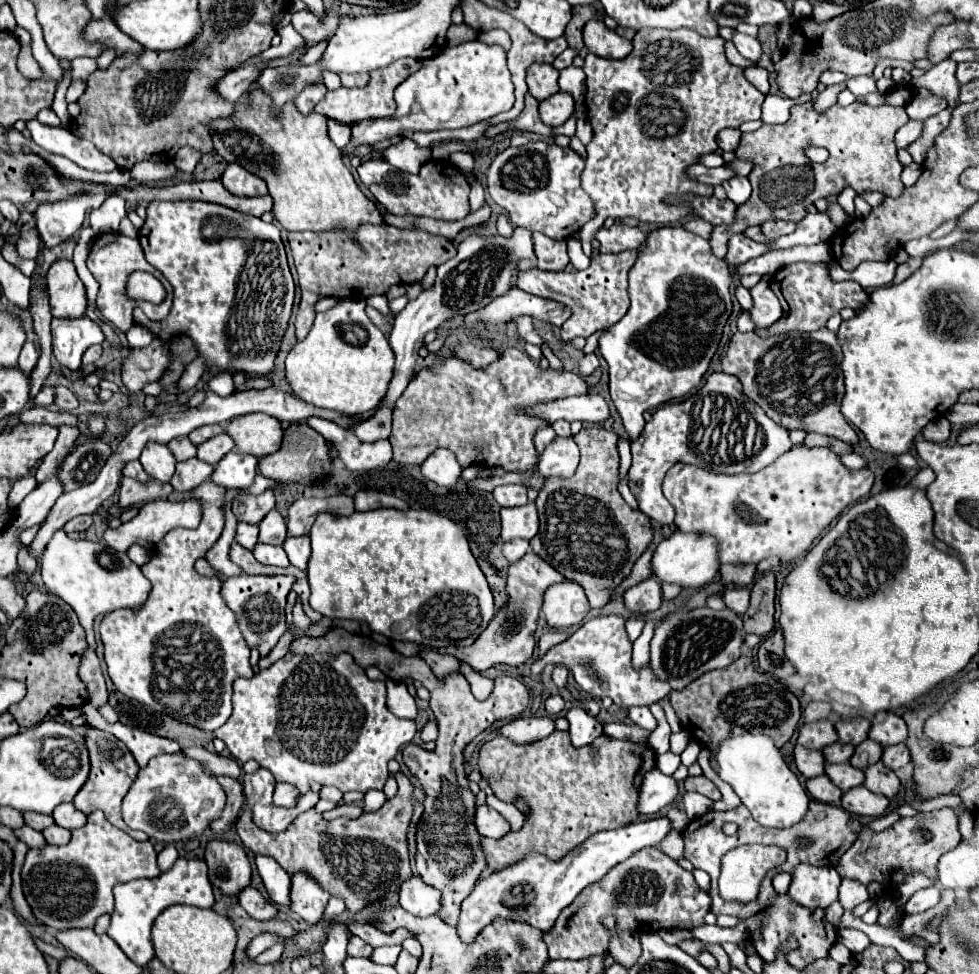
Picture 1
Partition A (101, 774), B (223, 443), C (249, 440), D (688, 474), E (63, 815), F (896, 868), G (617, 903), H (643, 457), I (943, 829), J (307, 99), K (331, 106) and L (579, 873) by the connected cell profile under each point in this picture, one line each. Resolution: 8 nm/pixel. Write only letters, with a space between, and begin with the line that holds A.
A
B
C
D
E
F I
G
H
J
K
L

